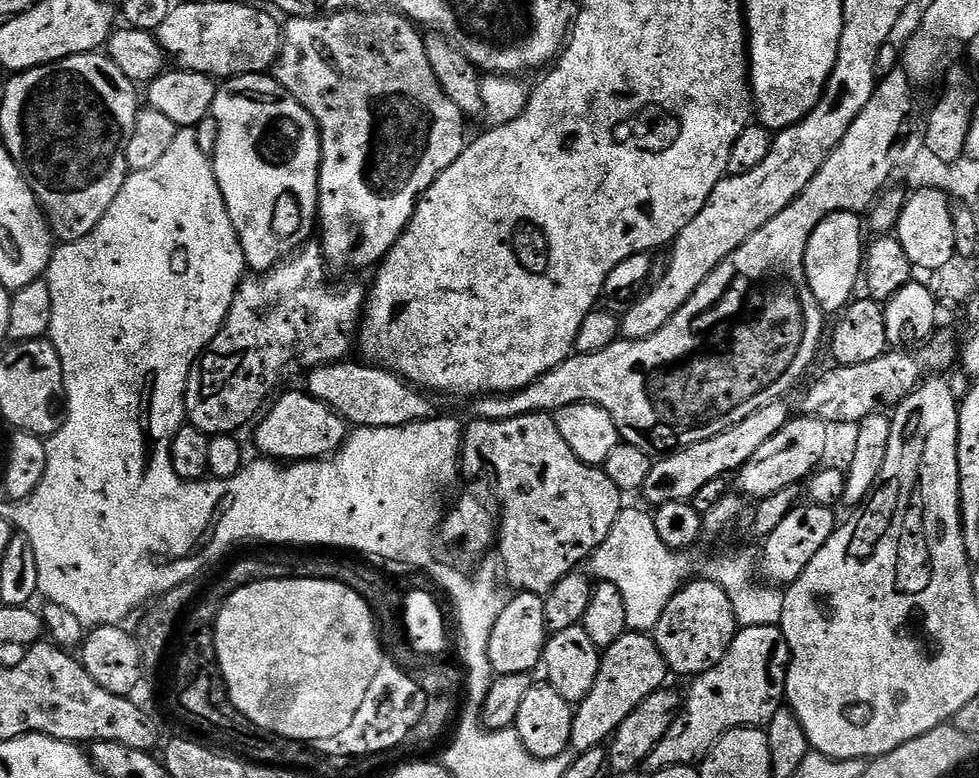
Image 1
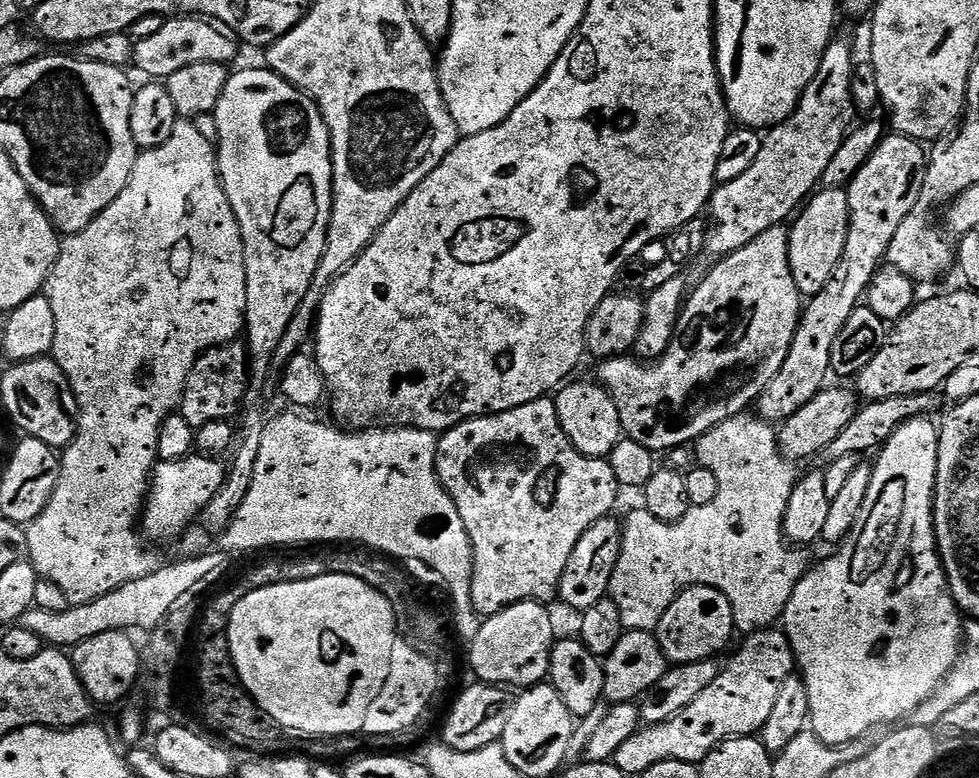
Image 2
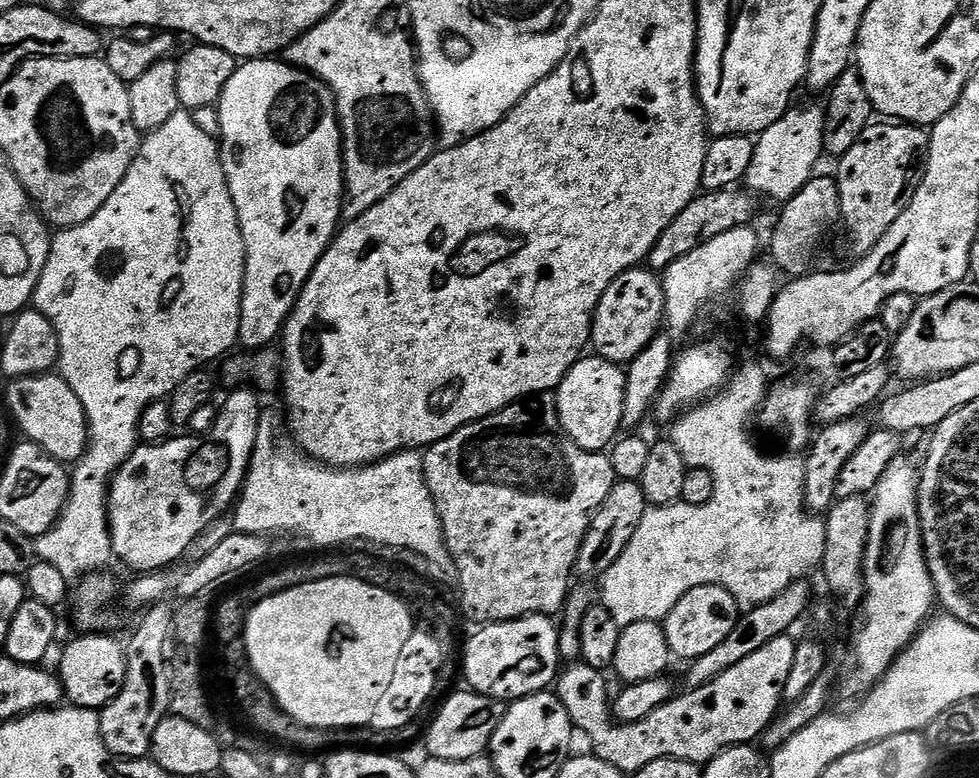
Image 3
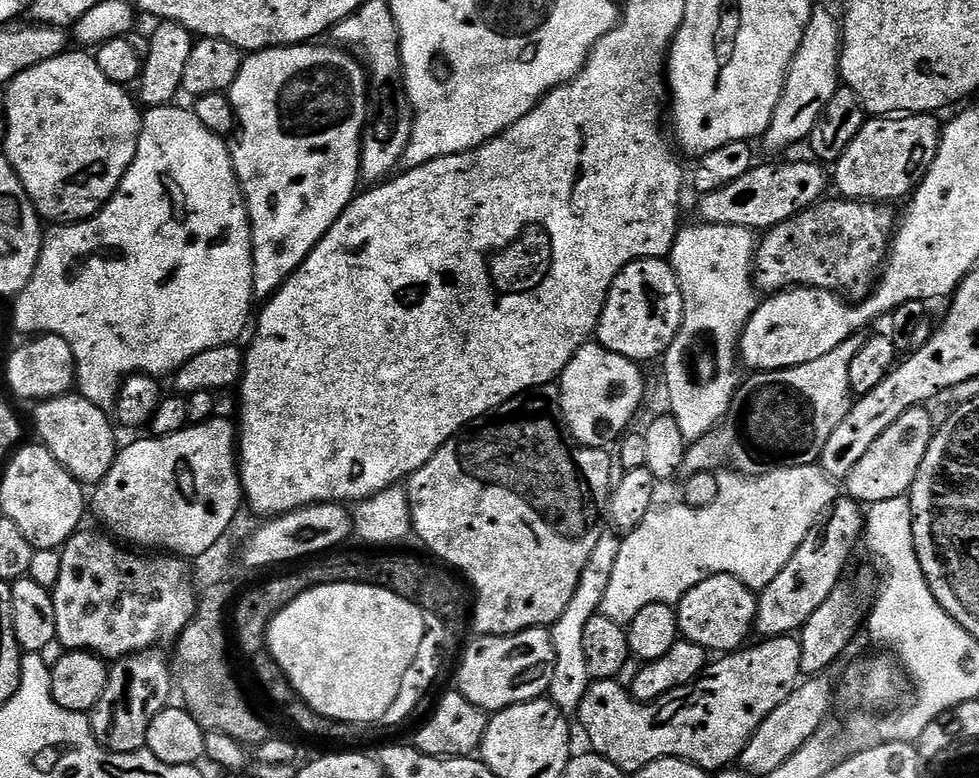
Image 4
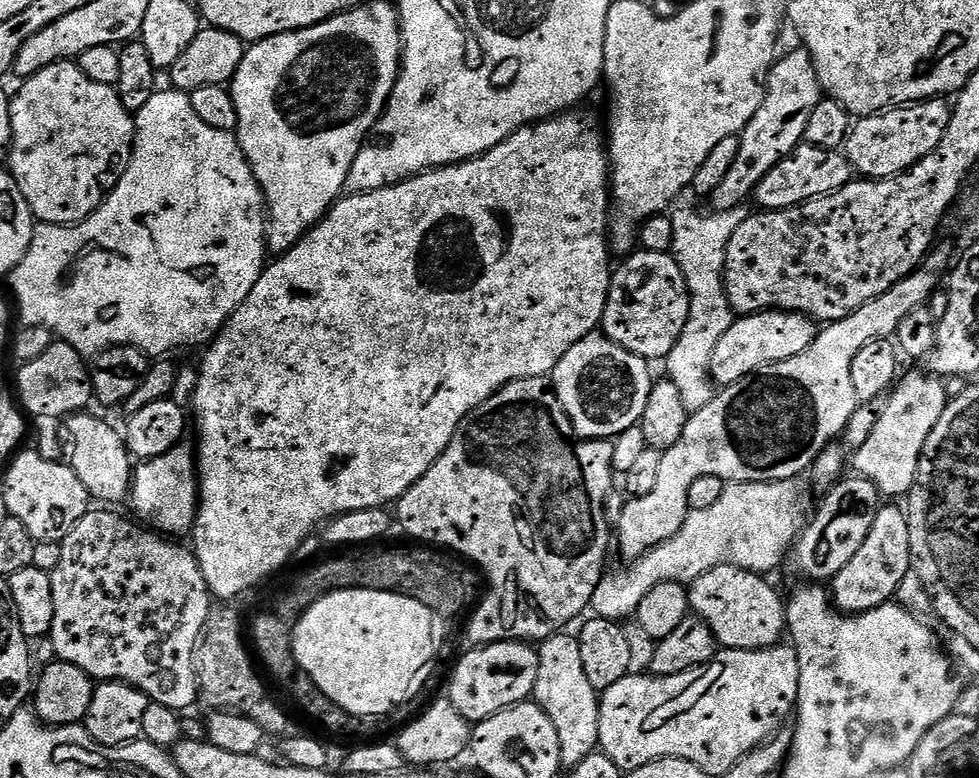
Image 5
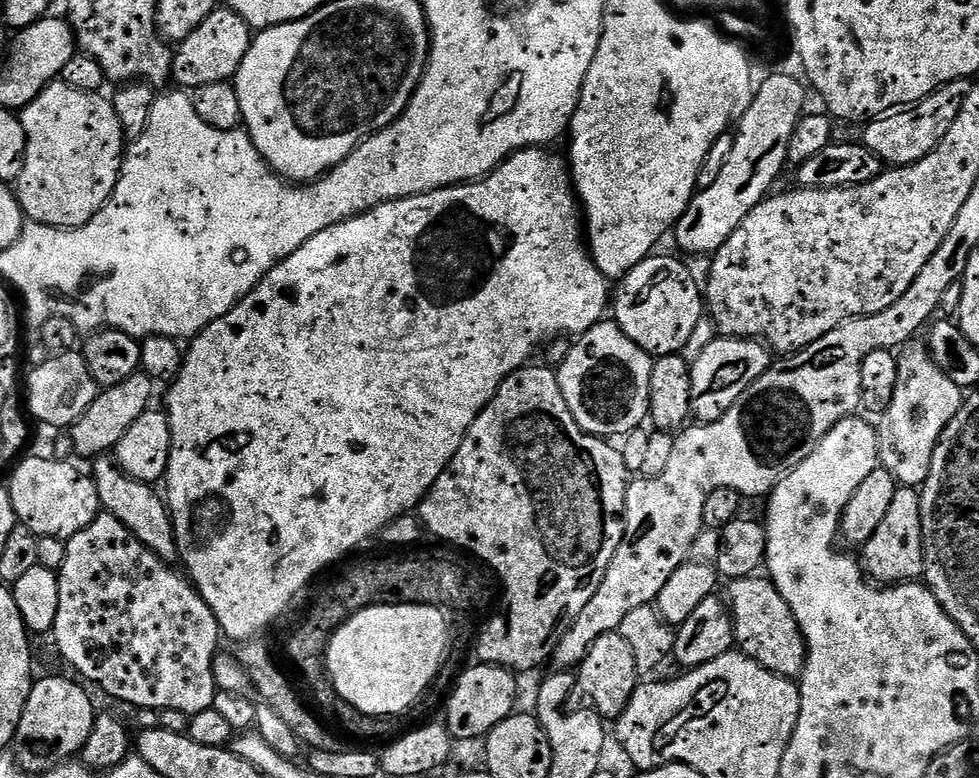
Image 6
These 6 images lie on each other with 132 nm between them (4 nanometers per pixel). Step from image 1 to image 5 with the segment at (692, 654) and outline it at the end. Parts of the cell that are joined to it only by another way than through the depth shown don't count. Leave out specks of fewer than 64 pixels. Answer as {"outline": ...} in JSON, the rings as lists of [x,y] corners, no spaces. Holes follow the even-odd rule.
{"outline":[[[723,564],[698,579],[688,588],[691,611],[710,626],[721,649],[775,648],[785,639],[788,613],[785,597],[780,597],[759,572],[746,572],[732,564]]]}

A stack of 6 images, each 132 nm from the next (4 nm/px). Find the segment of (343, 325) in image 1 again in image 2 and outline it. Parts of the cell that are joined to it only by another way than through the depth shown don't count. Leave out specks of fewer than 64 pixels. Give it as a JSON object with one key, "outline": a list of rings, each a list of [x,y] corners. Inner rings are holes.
{"outline":[[[240,342],[225,344],[218,348],[209,348],[194,362],[190,374],[186,378],[184,393],[180,399],[178,412],[186,418],[186,421],[195,430],[206,426],[210,422],[219,420],[231,421],[232,415],[240,408],[240,403],[245,403],[250,387],[250,357],[246,351],[245,345]]]}

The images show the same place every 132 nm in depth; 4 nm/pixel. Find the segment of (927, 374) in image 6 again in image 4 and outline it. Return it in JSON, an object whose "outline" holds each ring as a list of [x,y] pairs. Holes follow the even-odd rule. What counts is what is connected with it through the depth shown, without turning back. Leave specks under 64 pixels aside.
{"outline":[[[921,406],[906,410],[878,442],[866,450],[866,454],[850,470],[846,487],[847,495],[861,506],[871,506],[878,502],[886,502],[890,498],[908,496],[912,491],[912,483],[918,478],[918,470],[922,466],[922,458],[926,458],[926,450],[934,435],[934,423],[927,407]]]}

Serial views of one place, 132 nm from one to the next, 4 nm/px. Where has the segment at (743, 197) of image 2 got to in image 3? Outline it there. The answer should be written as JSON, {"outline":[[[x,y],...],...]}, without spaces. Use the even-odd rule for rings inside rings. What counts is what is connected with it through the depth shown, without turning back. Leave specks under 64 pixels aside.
{"outline":[[[793,107],[781,120],[774,122],[774,126],[759,133],[746,175],[747,187],[757,197],[769,196],[772,200],[786,202],[817,175],[816,163],[824,155],[823,107]]]}

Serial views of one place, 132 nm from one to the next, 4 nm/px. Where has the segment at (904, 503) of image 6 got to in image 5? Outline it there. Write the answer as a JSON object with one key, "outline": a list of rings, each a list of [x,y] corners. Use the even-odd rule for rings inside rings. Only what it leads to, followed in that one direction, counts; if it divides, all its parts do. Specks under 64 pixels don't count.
{"outline":[[[888,502],[880,507],[874,526],[870,526],[870,534],[866,534],[866,542],[862,542],[858,554],[854,554],[854,558],[850,558],[850,562],[846,562],[831,581],[831,599],[835,607],[845,614],[869,612],[889,603],[913,571],[908,514],[903,507],[895,508],[892,504],[895,503]]]}

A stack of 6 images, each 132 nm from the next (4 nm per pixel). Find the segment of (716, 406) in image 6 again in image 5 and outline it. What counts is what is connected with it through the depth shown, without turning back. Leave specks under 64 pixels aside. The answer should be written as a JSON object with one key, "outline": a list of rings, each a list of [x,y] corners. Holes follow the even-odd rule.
{"outline":[[[756,312],[753,316],[737,319],[722,334],[722,342],[712,355],[712,378],[717,385],[727,386],[745,380],[754,372],[767,368],[769,364],[777,364],[786,358],[794,358],[805,352],[814,342],[818,328],[807,316],[796,312]]]}

